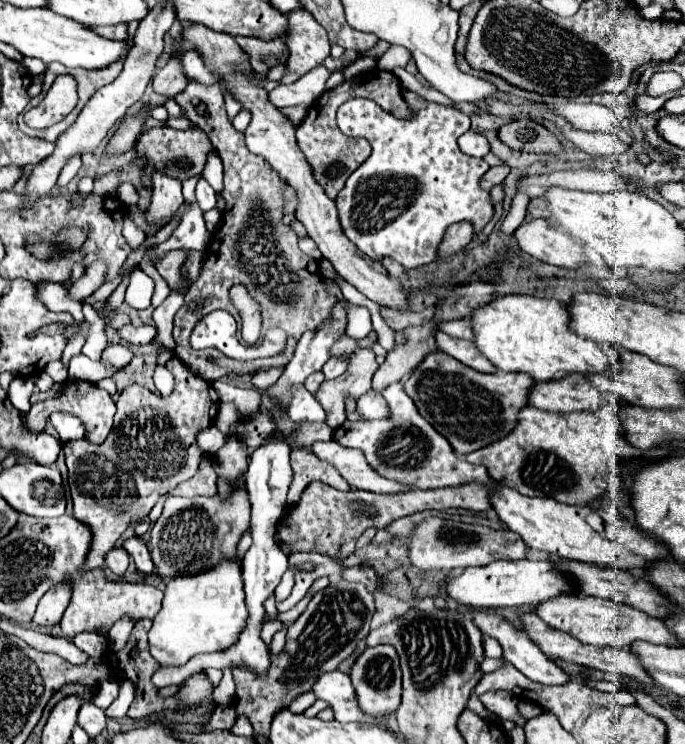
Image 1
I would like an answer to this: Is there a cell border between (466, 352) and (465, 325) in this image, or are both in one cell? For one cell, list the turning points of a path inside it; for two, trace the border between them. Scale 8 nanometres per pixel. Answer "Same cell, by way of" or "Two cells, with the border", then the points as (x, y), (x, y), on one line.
Two cells, with the border (438, 331), (446, 332), (447, 334), (449, 334), (449, 336), (455, 338), (473, 341)

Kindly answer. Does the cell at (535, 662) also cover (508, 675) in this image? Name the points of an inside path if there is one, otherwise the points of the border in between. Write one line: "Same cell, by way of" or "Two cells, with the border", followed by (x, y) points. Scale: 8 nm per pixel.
Two cells, with the border (506, 663), (513, 664), (527, 678), (541, 684), (563, 685), (572, 679)

